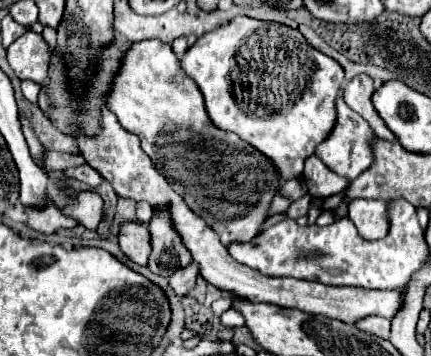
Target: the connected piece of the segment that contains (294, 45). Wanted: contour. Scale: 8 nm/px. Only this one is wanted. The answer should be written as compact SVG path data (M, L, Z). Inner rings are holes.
M236 16L228 24L200 36L186 50L180 66L204 94L210 120L220 130L238 134L272 158L282 180L302 176L304 160L314 154L314 148L334 126L334 100L344 82L344 70L334 58L312 48L298 30L286 24ZM264 76L274 76L274 80L268 82ZM256 80L262 80L260 84L268 90L262 98L270 100L270 104L250 98L248 86L252 82L254 88Z

